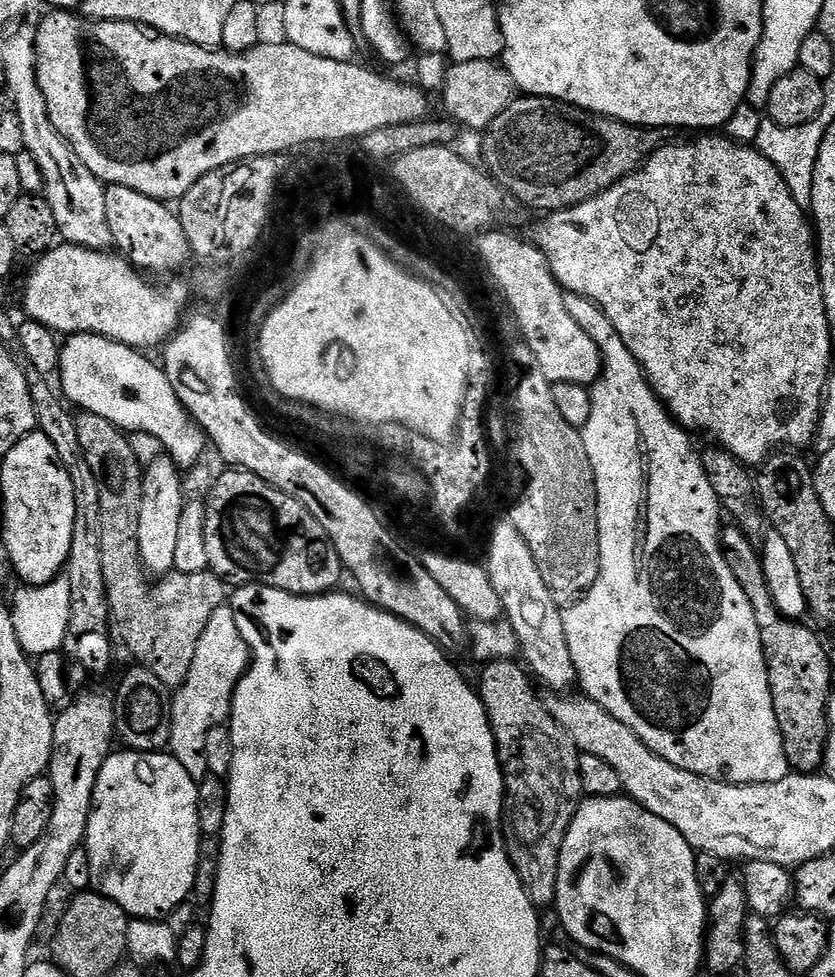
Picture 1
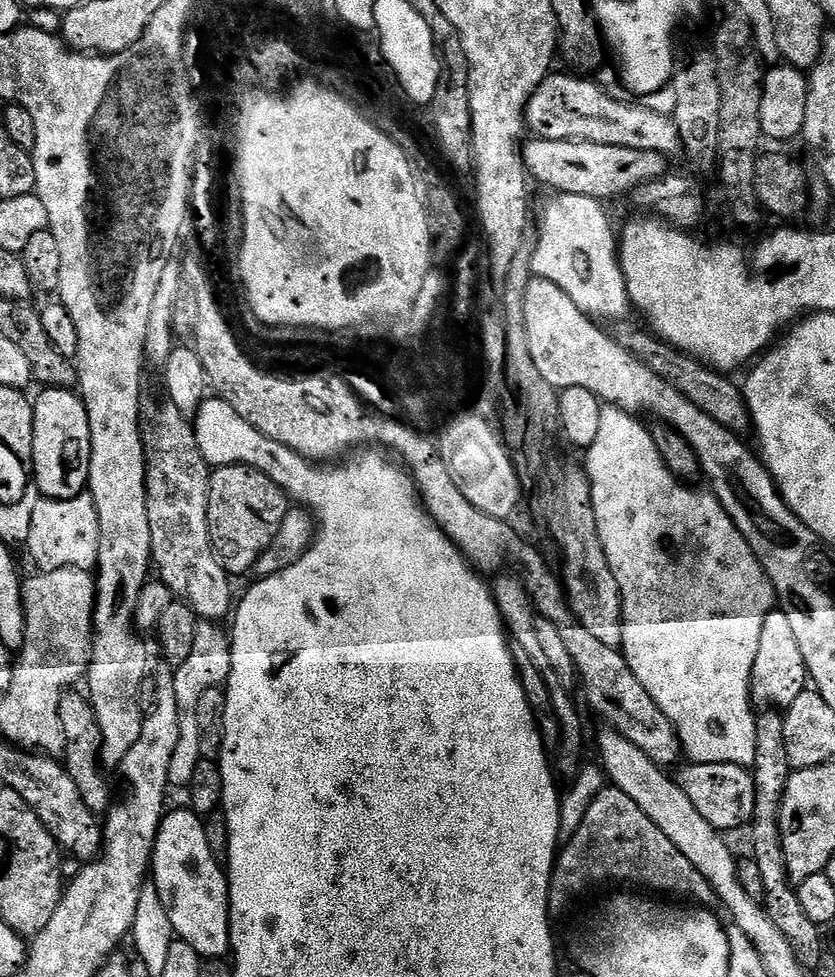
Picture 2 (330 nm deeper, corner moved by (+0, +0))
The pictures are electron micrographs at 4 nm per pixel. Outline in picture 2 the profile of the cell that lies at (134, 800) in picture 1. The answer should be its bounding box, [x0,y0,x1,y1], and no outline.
[150,807,230,961]

